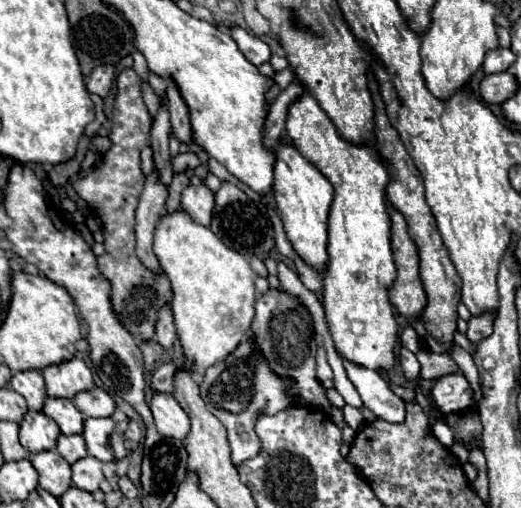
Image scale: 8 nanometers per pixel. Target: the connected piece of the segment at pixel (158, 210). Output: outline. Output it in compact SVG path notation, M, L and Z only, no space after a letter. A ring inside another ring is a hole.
M151 174L145 180L145 188L139 198L135 234L137 234L137 256L141 264L155 274L161 274L161 266L153 254L153 232L159 218L165 212L165 200L167 200L167 188L157 182L155 174Z

